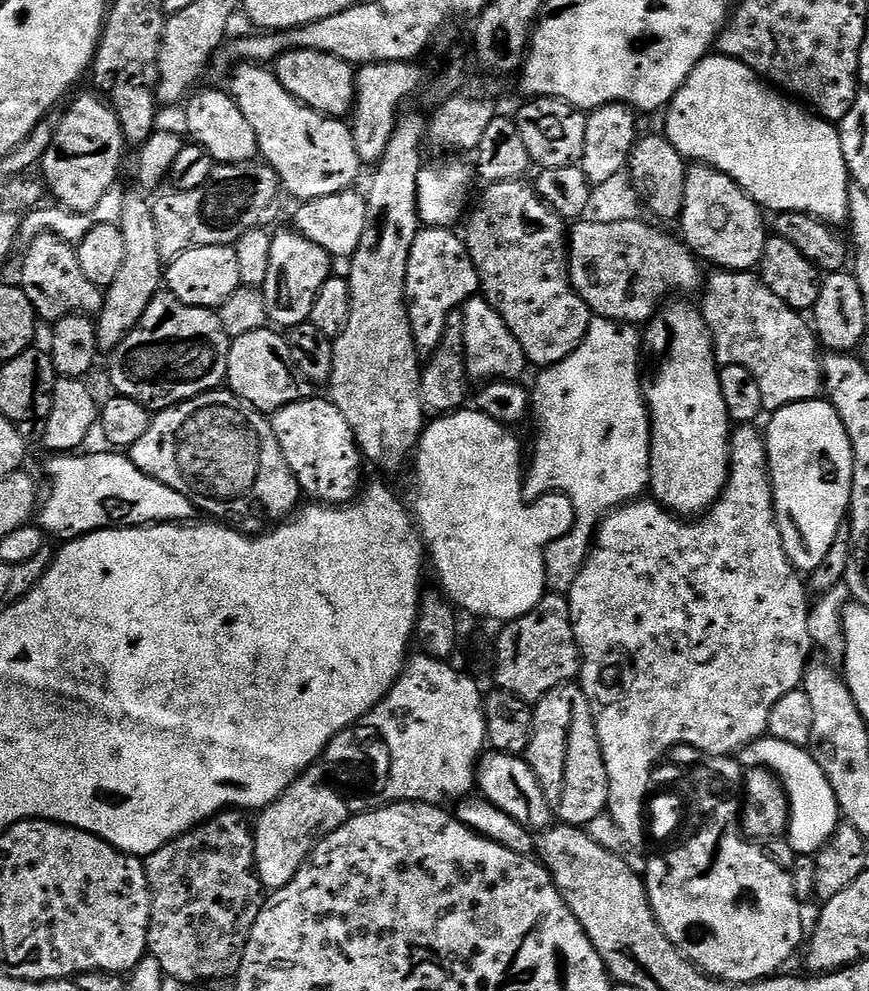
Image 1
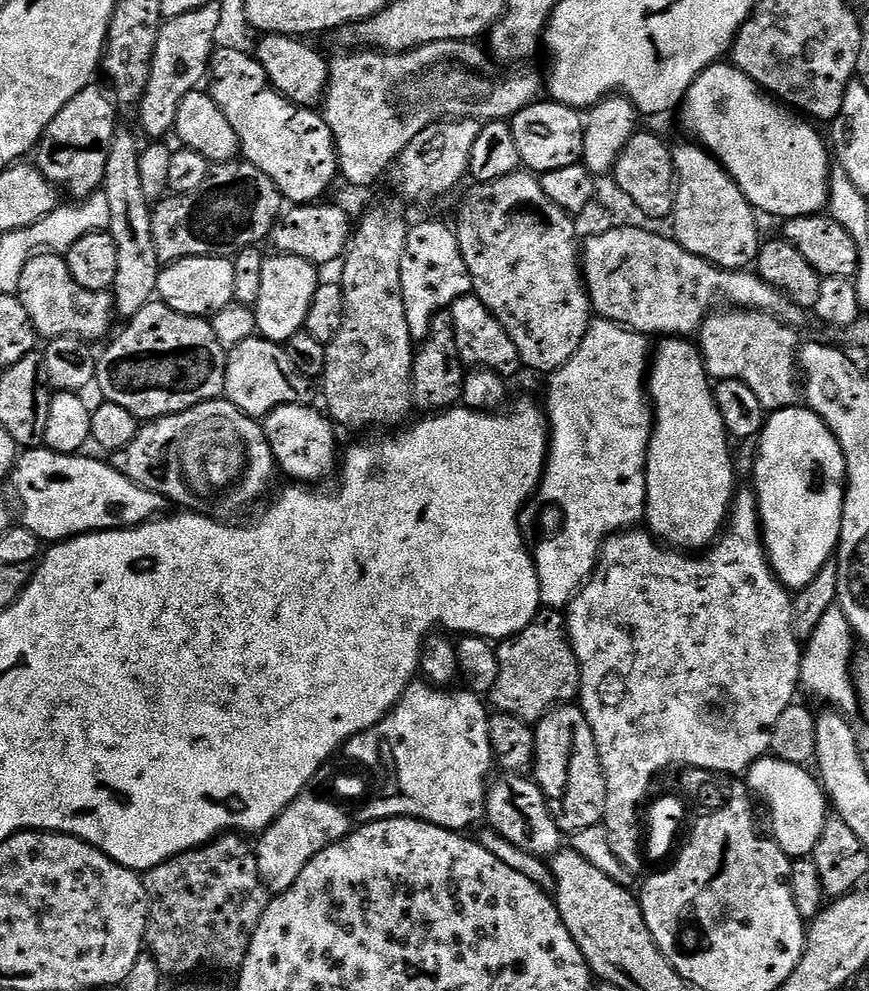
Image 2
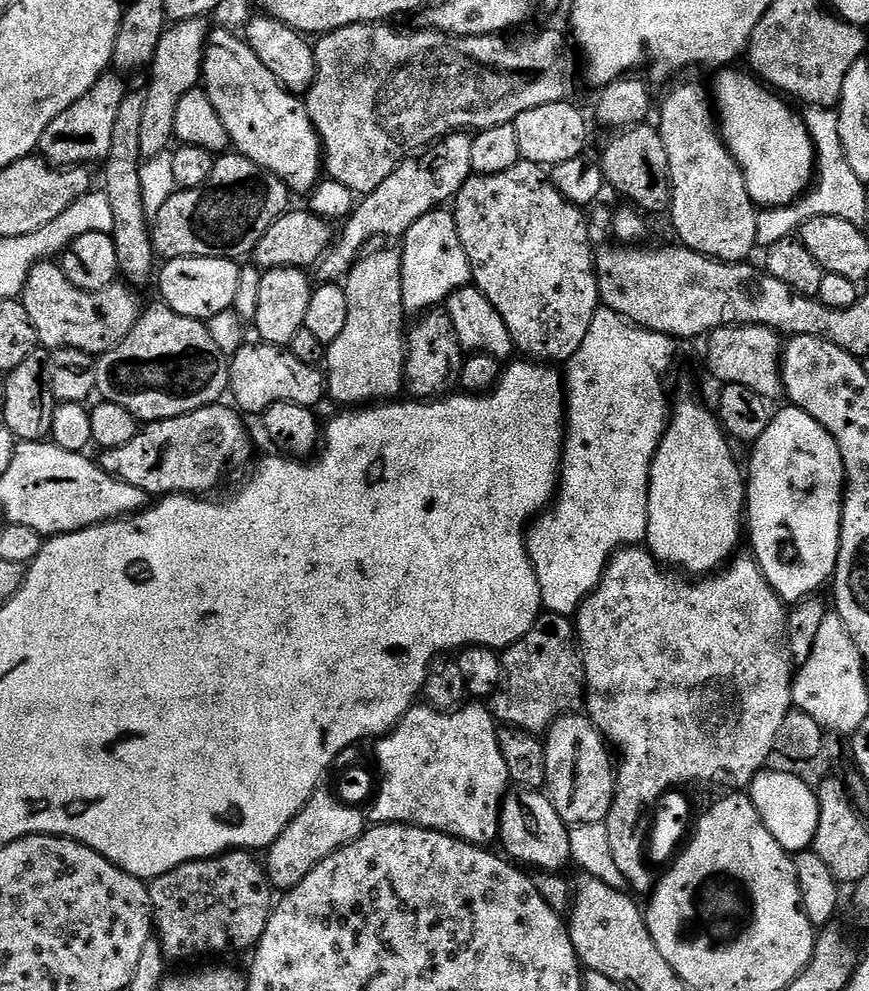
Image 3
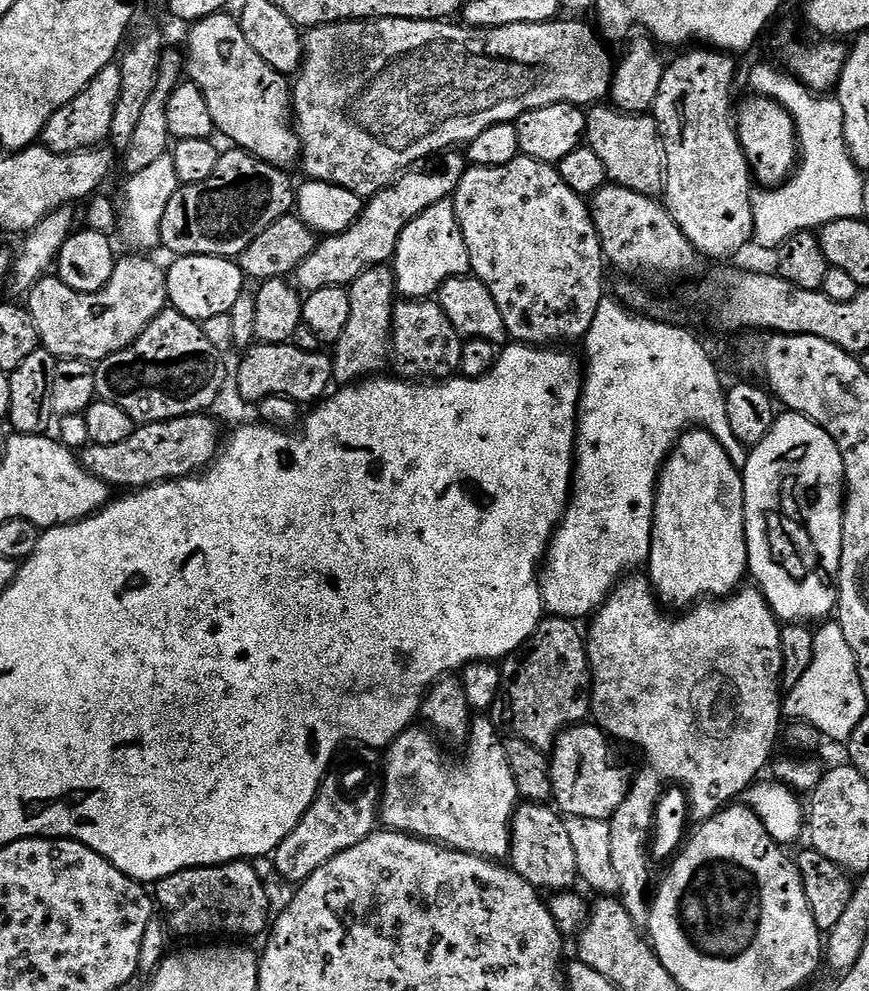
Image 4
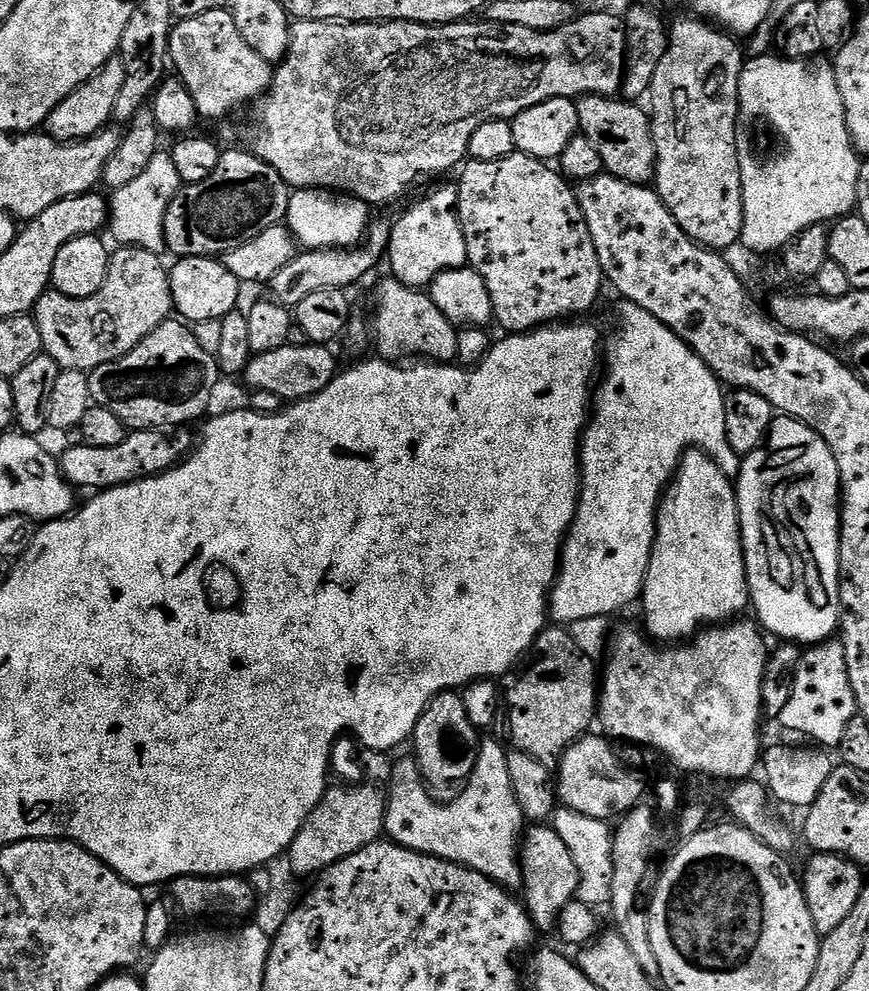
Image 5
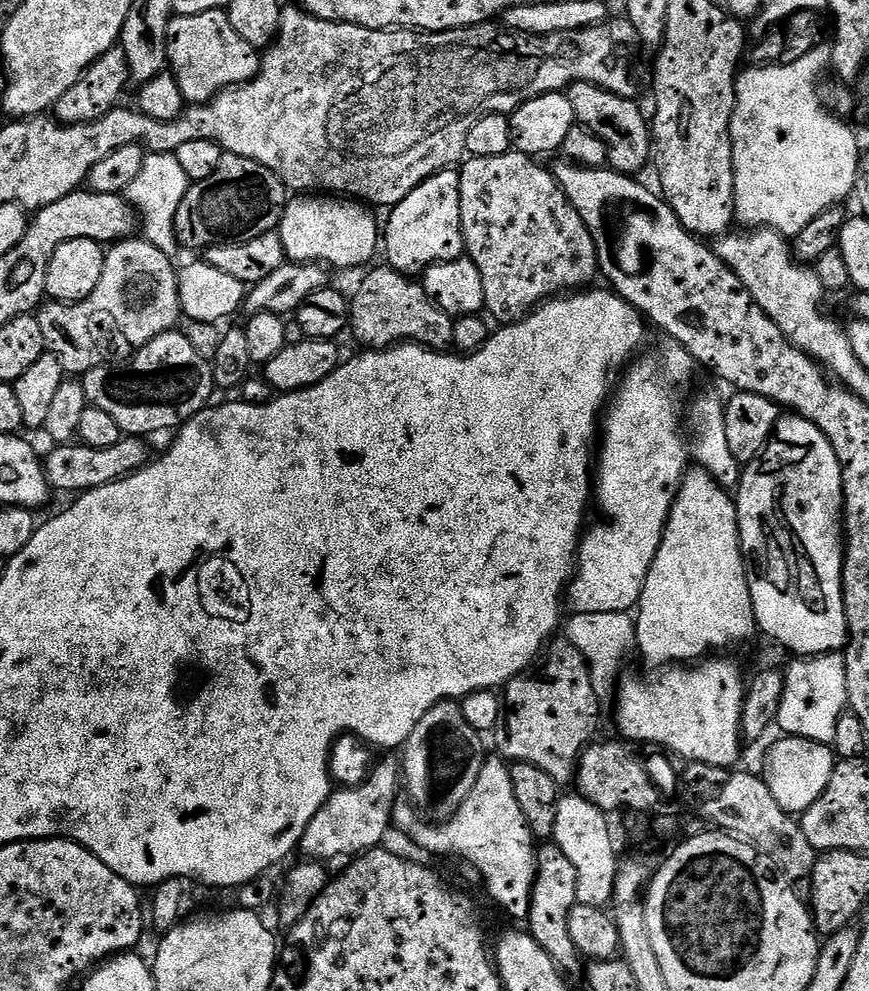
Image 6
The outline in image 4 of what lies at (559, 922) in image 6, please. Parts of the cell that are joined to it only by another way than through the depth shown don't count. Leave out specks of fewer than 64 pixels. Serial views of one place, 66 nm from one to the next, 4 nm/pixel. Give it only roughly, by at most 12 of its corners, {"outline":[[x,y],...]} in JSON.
{"outline":[[521,803],[510,825],[510,867],[544,894],[578,873],[567,823]]}

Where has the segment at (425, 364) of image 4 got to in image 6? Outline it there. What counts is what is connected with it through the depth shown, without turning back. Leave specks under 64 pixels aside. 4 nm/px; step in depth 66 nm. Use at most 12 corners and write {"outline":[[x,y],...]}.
{"outline":[[376,268],[350,300],[368,350],[448,352],[454,320],[423,283]]}

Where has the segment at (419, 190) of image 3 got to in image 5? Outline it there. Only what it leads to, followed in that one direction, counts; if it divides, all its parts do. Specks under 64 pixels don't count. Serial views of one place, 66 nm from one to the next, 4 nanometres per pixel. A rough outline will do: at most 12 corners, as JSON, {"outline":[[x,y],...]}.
{"outline":[[392,224],[354,248],[301,251],[270,281],[295,309],[318,290],[351,289],[385,259]]}

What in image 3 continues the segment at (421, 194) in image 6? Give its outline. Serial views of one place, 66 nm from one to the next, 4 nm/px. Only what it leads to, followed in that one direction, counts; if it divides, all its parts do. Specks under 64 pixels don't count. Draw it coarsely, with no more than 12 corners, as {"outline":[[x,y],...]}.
{"outline":[[451,211],[402,238],[402,298],[436,306],[472,284]]}

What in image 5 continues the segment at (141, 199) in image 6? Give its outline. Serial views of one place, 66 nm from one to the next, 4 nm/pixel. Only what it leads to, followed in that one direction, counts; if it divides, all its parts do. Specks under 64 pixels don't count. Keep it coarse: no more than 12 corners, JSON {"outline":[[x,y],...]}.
{"outline":[[157,152],[141,176],[111,193],[120,246],[167,253],[164,223],[181,187]]}

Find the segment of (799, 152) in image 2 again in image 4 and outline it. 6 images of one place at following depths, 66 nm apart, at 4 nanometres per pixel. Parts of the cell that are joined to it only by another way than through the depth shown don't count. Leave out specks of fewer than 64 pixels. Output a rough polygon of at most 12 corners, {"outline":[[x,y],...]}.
{"outline":[[753,95],[734,116],[755,183],[779,186],[798,163],[796,124]]}

